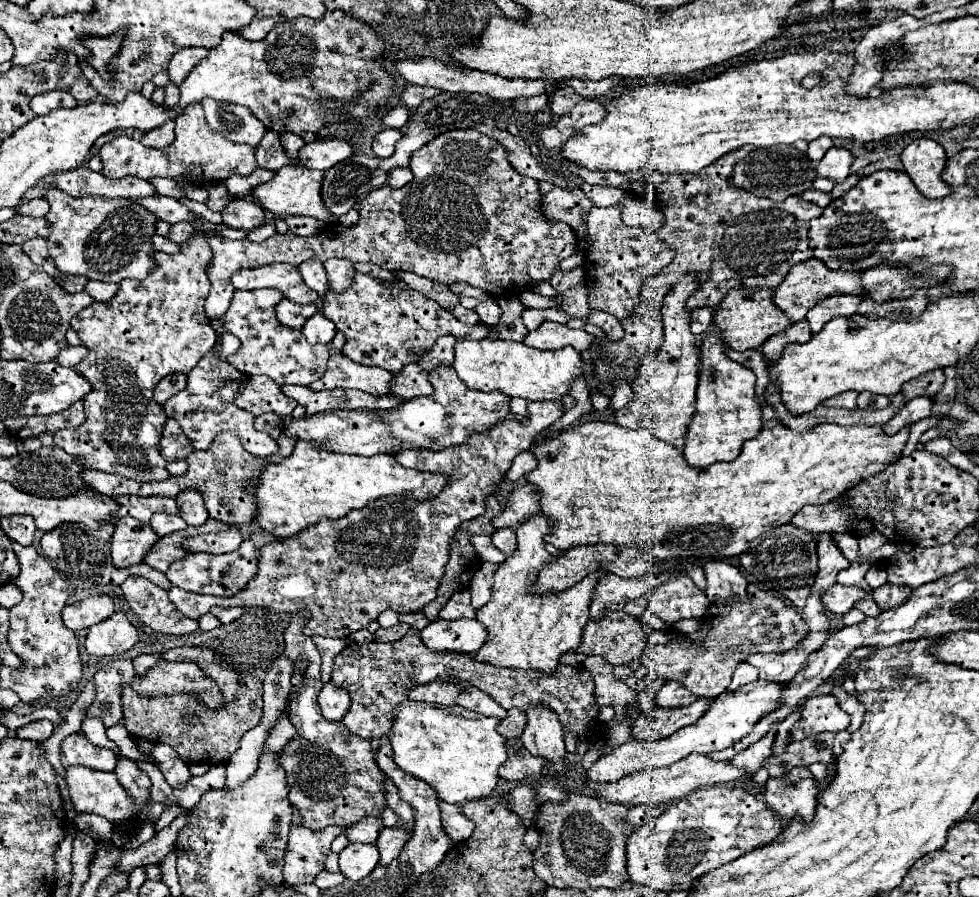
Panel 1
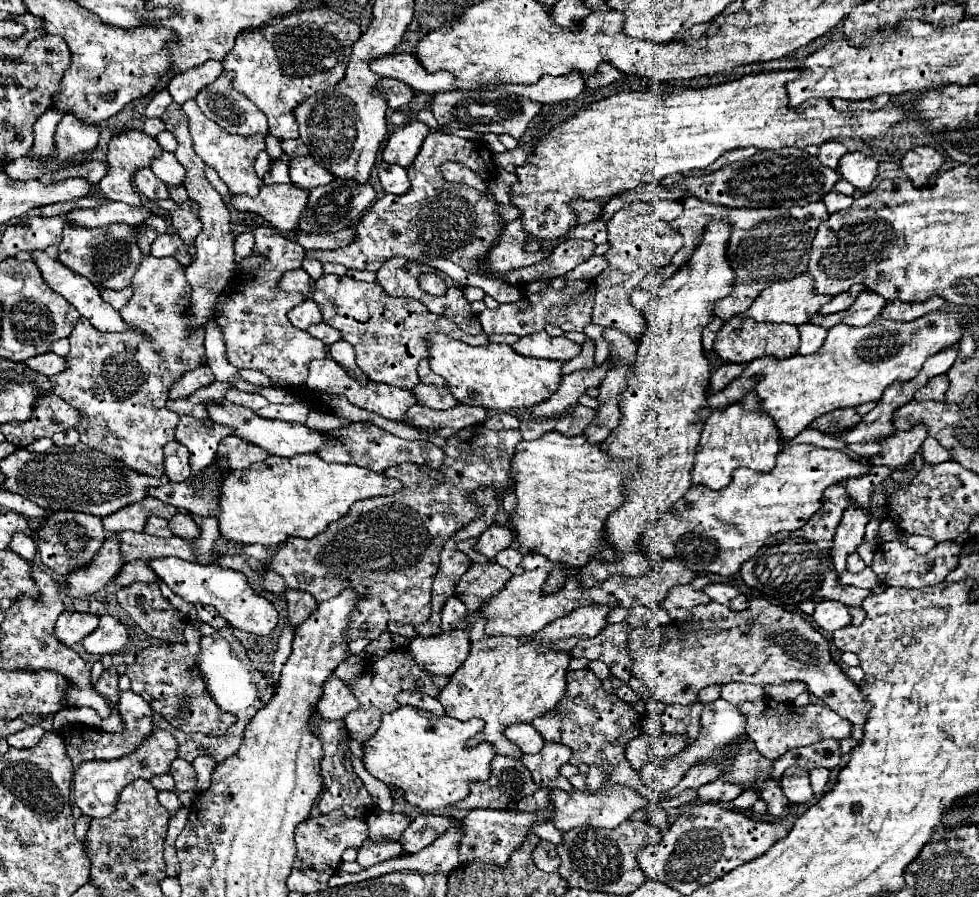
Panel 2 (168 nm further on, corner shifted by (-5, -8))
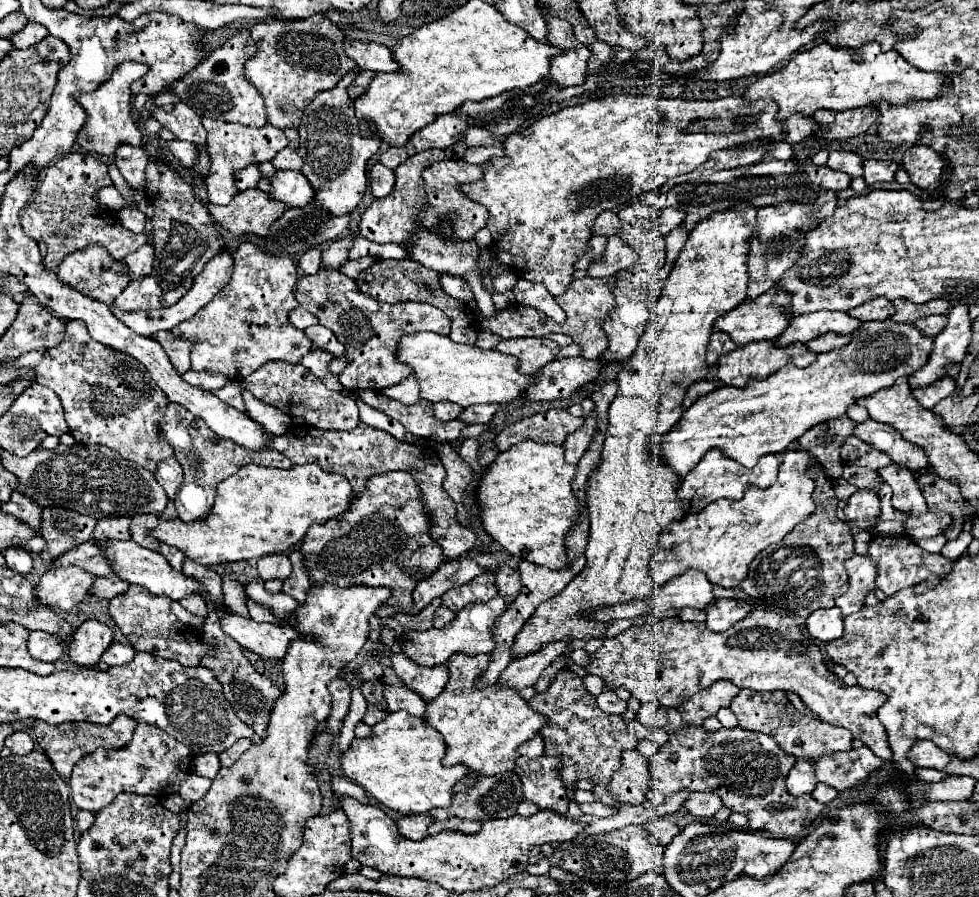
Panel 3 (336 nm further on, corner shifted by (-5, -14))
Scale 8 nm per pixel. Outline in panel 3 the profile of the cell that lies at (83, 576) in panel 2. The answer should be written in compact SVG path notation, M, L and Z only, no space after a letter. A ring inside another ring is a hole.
M78 566L52 568L36 586L36 600L48 608L70 610L90 594L94 576Z

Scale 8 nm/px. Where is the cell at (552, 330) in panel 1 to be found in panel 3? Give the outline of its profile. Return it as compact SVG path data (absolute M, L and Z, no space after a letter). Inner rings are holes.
M510 338L510 340L500 340L496 344L496 350L518 358L518 372L532 376L536 374L536 370L556 360L560 348L548 338L514 338L514 340Z

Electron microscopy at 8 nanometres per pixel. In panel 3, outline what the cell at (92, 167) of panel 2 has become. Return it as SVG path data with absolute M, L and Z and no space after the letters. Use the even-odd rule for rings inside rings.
M70 152L48 166L30 204L20 214L24 232L36 242L46 242L45 266L48 269L54 270L68 254L90 244L100 244L110 256L114 256L114 260L122 260L126 254L148 242L146 234L134 234L126 230L118 218L112 218L112 212L108 220L108 210L98 204L98 190L110 184L112 180L108 176L106 164L88 152Z

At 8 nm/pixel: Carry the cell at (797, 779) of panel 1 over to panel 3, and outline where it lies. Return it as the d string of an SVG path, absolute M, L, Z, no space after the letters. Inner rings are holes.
M798 758L796 766L792 766L792 770L786 778L788 792L794 794L794 796L810 794L816 784L818 784L818 780L816 780L816 774L814 774L814 762Z

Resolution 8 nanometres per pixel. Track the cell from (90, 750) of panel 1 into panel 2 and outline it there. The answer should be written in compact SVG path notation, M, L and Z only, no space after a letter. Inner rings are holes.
M130 690L120 694L120 714L124 718L124 730L116 732L116 734L98 730L94 726L84 726L84 724L68 728L64 738L66 738L66 752L68 752L68 756L70 756L72 764L74 764L74 770L82 762L122 758L122 756L134 752L134 748L138 748L138 744L142 744L142 740L146 740L146 736L150 736L150 732L154 730L152 728L152 708L144 700L140 700L138 694L132 694Z

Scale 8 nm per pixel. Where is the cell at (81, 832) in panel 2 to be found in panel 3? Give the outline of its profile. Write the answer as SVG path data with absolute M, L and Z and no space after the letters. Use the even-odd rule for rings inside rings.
M78 810L76 824L78 824L80 832L86 832L86 830L94 824L94 814L92 814L92 812L86 812L86 810Z

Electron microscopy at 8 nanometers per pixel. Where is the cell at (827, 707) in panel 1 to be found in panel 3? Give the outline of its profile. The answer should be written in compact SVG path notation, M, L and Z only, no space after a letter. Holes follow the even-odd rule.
M740 690L740 694L732 700L730 710L738 718L738 726L746 730L758 730L772 736L786 754L796 758L810 758L816 760L826 754L834 754L840 750L852 748L852 734L846 728L834 728L828 722L822 722L811 711L800 715L792 706L786 692L756 692L756 690ZM804 717L804 718L802 718Z

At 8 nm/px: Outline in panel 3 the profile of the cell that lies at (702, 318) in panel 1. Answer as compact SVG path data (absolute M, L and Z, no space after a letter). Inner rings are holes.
M714 332L712 338L710 338L710 348L708 348L708 366L714 366L718 362L718 358L730 350L736 350L738 346L734 342L730 342L730 338L722 332Z

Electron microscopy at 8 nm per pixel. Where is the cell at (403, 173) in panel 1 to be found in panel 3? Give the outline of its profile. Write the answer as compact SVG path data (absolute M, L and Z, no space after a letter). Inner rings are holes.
M380 162L372 166L370 170L370 192L374 194L374 198L384 198L390 194L390 190L394 188L394 172L386 166L382 166Z

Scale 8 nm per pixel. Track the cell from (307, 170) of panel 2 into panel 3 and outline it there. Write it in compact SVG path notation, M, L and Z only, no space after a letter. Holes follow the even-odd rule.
M278 170L270 178L268 194L270 198L286 204L286 208L302 208L312 200L314 190L302 172Z

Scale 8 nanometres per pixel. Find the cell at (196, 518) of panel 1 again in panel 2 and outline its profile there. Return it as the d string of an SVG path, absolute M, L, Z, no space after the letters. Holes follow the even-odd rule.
M178 512L170 520L170 528L176 536L182 536L186 540L194 540L194 536L198 536L198 526L194 524L194 518L188 512Z

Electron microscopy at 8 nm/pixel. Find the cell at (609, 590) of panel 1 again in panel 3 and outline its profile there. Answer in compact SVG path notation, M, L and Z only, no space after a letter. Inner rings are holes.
M568 640L552 642L552 644L542 646L542 650L538 650L538 654L528 654L524 658L510 662L510 666L500 674L498 686L508 686L508 688L514 688L514 690L534 686L534 682L538 680L542 670L546 666L550 666L550 662L558 654L562 654L566 646L568 646Z

